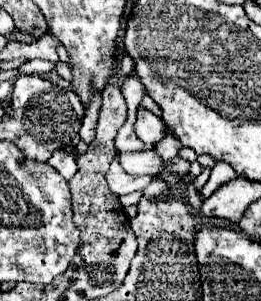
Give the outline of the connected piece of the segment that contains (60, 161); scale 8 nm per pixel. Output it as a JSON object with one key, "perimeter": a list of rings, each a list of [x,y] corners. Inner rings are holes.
{"perimeter":[[[57,149],[57,153],[53,153],[51,155],[51,159],[47,161],[49,165],[53,165],[67,181],[75,175],[75,171],[77,171],[77,163],[75,163],[75,159],[71,157],[71,155],[67,155],[67,153],[63,153],[61,149]]]}

